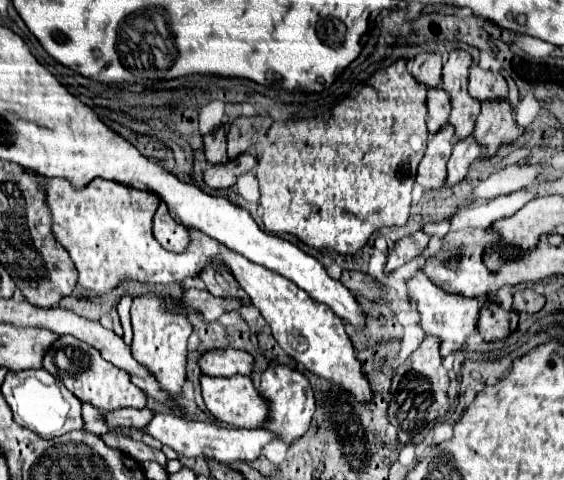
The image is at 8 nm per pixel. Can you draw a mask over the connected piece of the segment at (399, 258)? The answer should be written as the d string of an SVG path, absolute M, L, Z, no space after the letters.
M422 230L400 238L392 248L388 248L386 272L392 272L392 270L404 266L406 262L410 262L412 258L416 258L428 246L428 240L430 240L430 236L424 234Z

